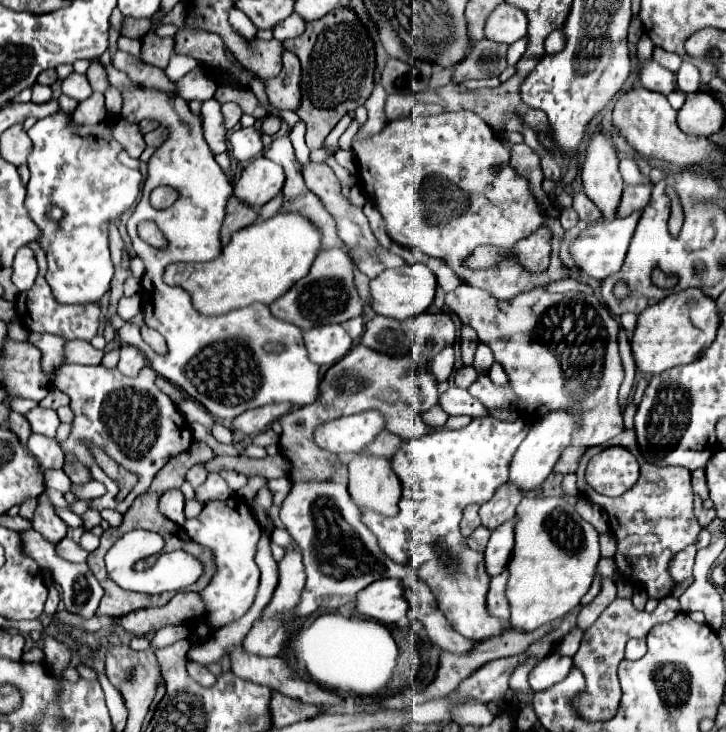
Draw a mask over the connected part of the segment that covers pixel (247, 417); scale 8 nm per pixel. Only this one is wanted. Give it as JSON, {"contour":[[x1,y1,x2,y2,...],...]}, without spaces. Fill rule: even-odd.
{"contour":[[287,402,269,404,269,406,263,406,263,408,253,408,253,410,247,410,247,412,239,414,233,420,233,428,247,434,247,436,257,436,259,432,267,430,273,420,281,418,289,410,291,410,291,404,287,404]]}

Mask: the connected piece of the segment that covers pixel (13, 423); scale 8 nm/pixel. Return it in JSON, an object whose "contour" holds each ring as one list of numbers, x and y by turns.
{"contour":[[9,412,5,428,9,428,19,438,19,442,27,448,27,440,31,436,31,428,29,428,29,422,27,422,25,416,21,416,19,412]]}

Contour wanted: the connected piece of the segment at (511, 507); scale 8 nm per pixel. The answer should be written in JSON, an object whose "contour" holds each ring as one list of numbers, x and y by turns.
{"contour":[[505,482,503,486,499,486,495,494,491,496,491,500,481,504,479,516,481,516,483,526,487,526,489,530,495,530,503,522,507,522,511,516,515,516,515,510,521,498,523,494,513,482]]}

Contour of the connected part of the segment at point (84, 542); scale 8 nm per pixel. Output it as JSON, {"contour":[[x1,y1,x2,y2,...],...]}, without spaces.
{"contour":[[87,528,85,534,83,534,83,538,79,540,79,544,81,544,81,548,93,552,93,550,99,546,99,536,95,536,95,534,91,532,91,528]]}

